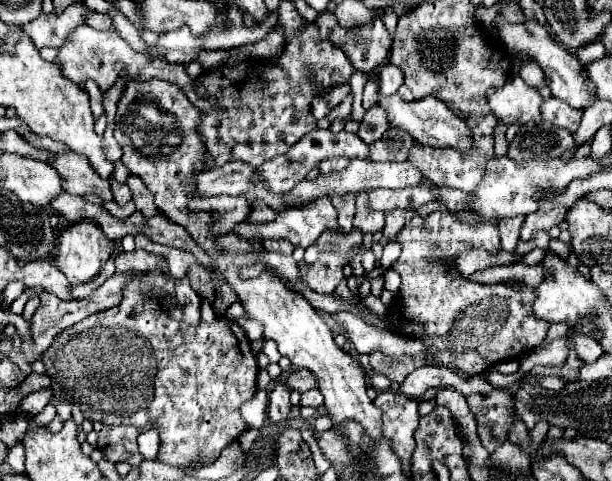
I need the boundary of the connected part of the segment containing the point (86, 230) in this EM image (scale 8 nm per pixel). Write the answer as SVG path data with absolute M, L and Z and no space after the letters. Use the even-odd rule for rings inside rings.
M78 222L74 226L68 226L60 232L58 240L60 242L56 248L56 266L66 274L72 286L92 280L114 252L114 242L106 238L102 228L96 226L94 222Z

